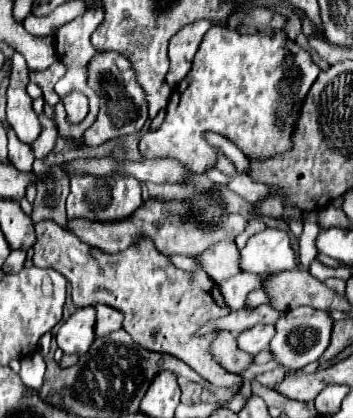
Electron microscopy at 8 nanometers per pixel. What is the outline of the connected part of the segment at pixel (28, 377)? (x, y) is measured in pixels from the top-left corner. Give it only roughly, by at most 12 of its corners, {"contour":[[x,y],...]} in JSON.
{"contour":[[42,354],[22,358],[18,376],[38,390],[46,370]]}

